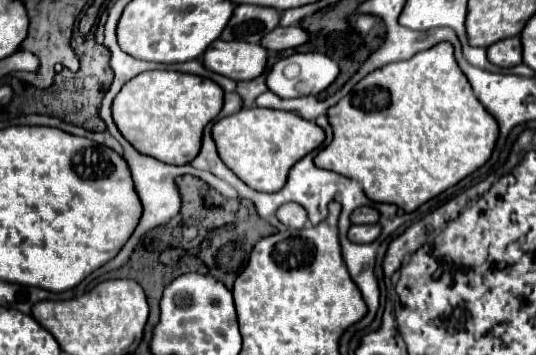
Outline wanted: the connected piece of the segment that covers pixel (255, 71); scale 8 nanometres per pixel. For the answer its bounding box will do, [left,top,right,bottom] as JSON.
[203,40,267,80]

